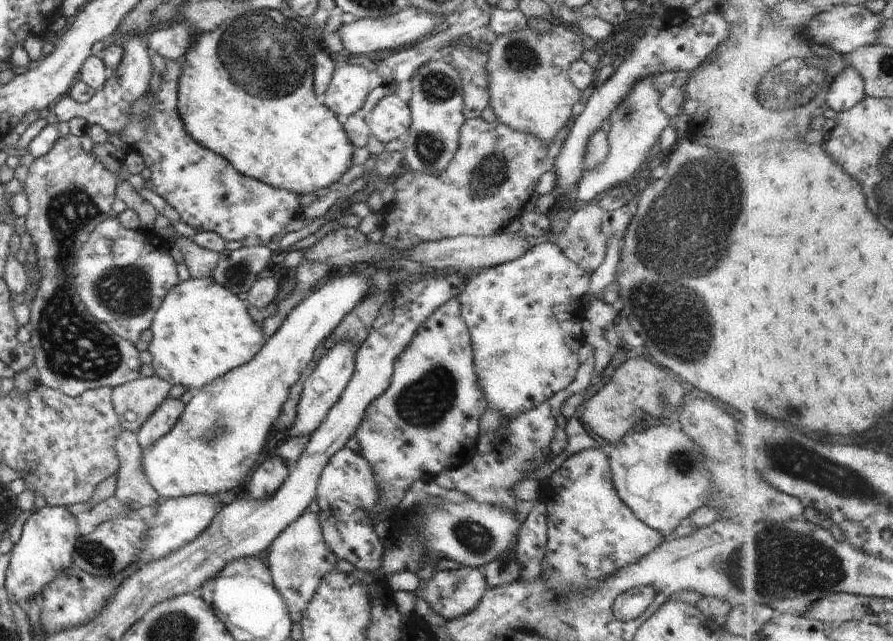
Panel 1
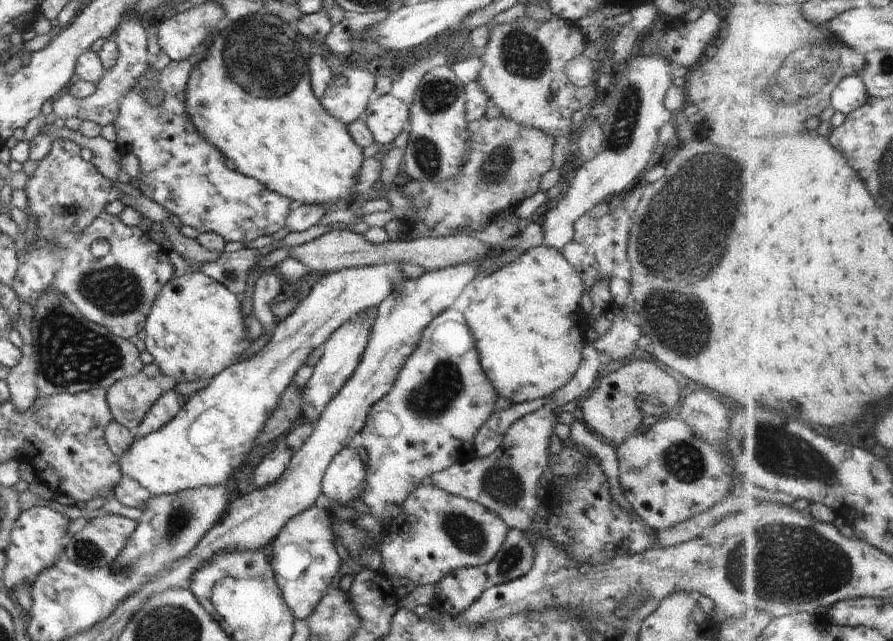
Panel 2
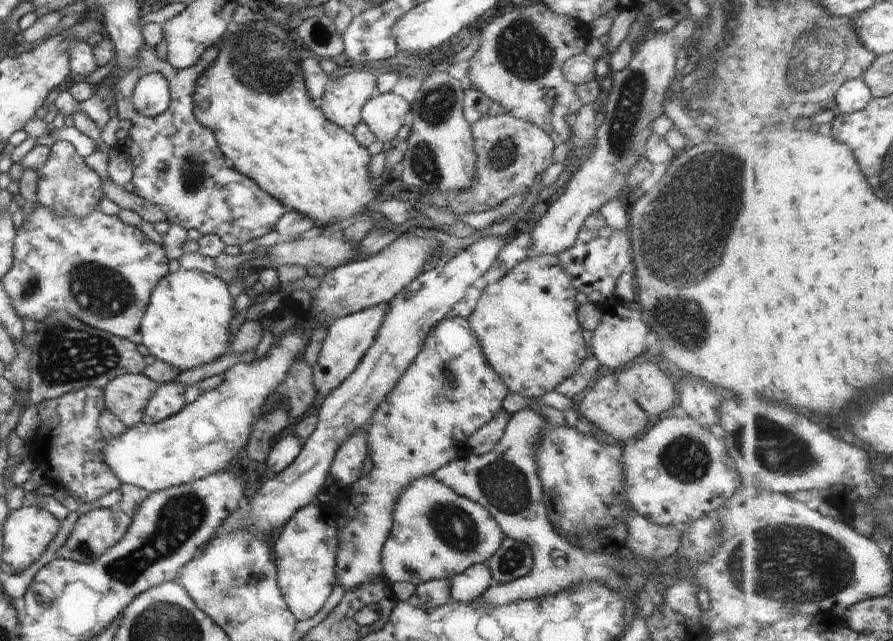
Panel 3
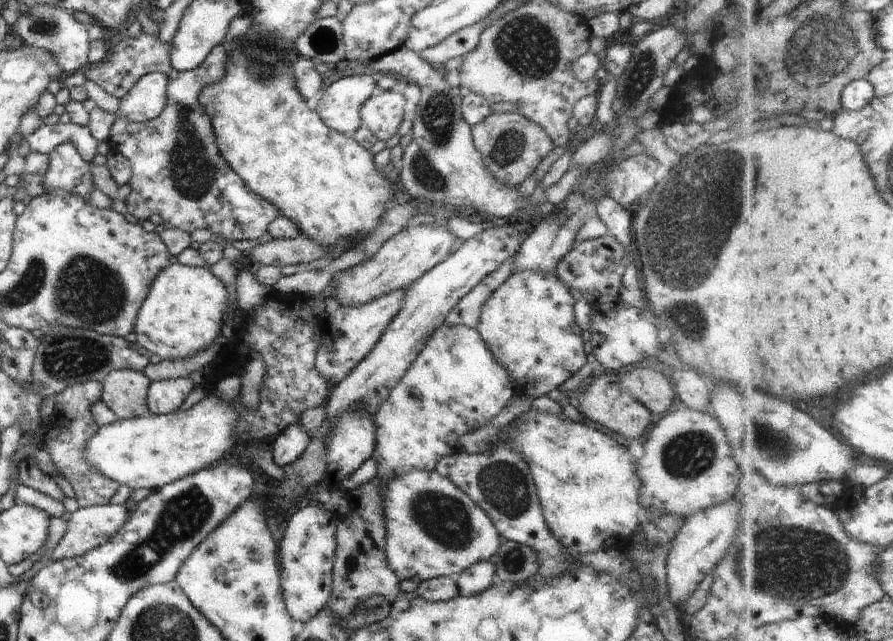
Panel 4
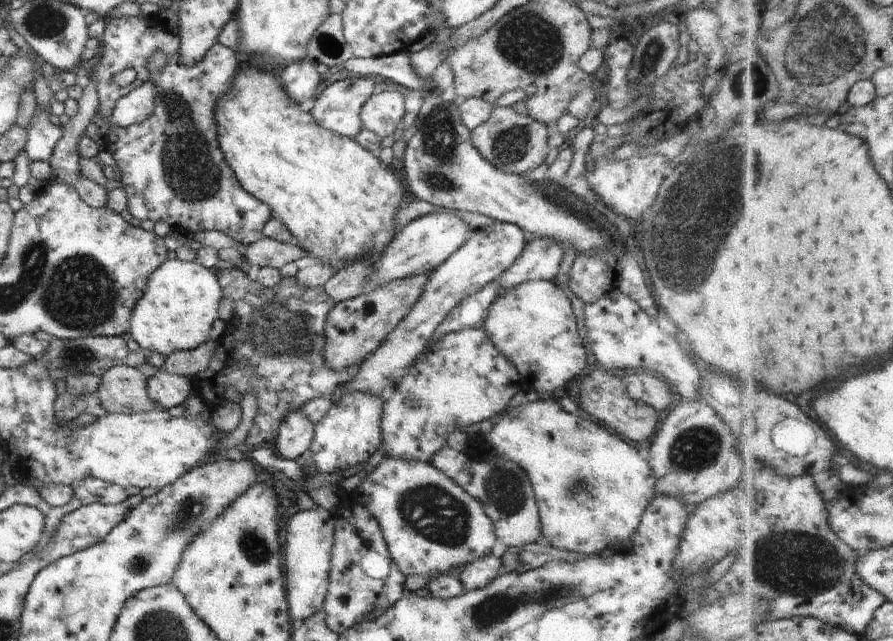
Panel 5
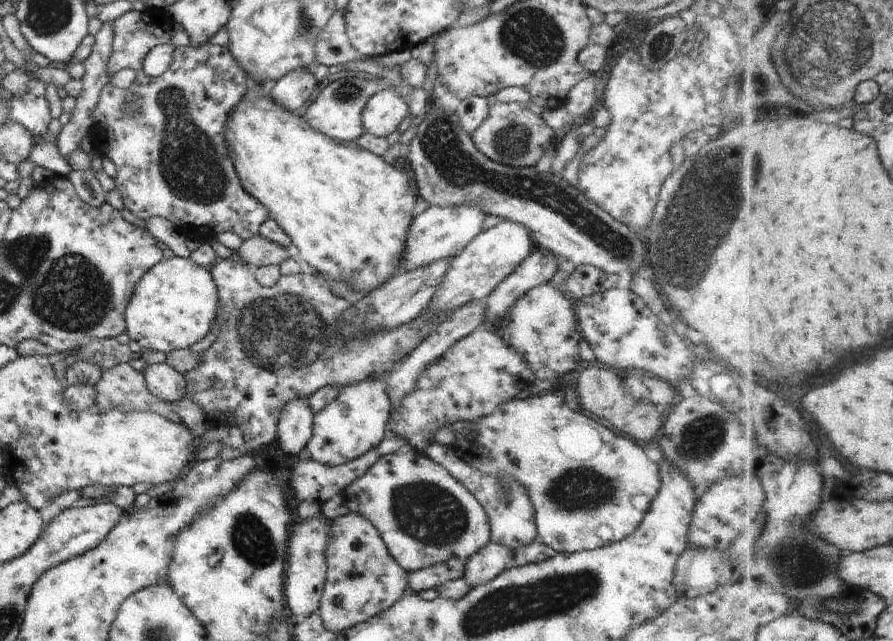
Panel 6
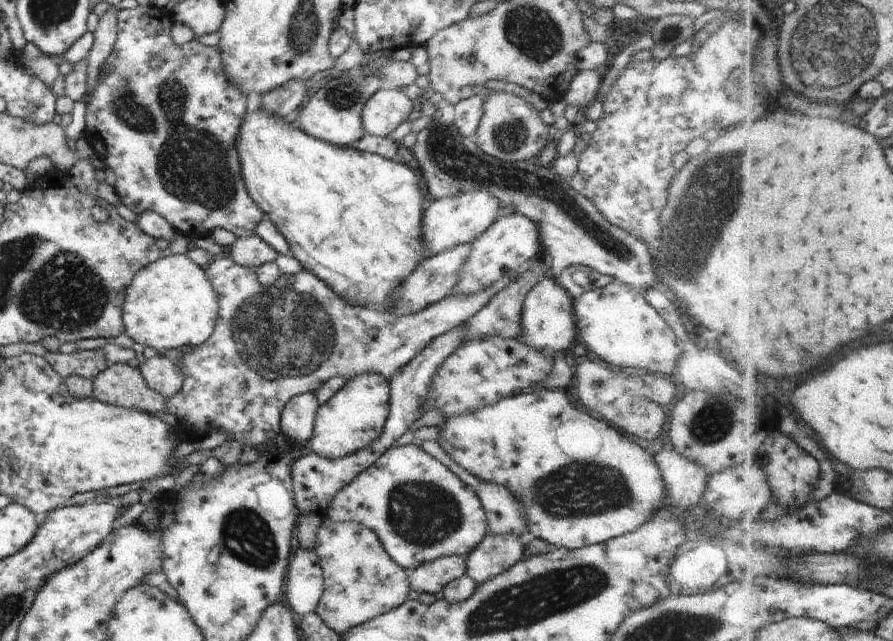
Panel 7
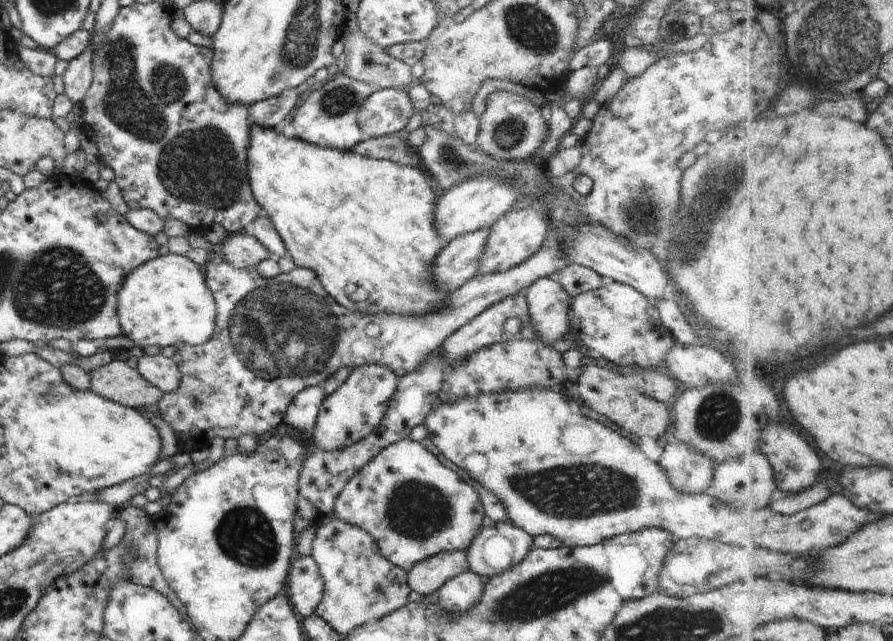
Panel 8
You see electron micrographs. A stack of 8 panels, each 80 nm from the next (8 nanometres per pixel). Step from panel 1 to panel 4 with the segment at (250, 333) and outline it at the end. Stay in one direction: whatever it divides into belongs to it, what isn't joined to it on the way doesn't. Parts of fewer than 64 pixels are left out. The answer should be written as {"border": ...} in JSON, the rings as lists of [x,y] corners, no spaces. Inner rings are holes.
{"border":[[[180,262],[166,267],[154,279],[146,300],[138,311],[134,323],[138,344],[148,352],[160,356],[162,361],[185,359],[207,349],[221,335],[228,293],[226,287],[206,267],[191,267]]]}

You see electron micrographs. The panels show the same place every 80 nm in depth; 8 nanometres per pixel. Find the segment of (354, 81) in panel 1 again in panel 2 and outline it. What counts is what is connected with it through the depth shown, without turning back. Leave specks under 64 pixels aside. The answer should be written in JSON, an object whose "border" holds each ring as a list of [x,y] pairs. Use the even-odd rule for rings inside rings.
{"border":[[[349,67],[333,76],[320,104],[341,123],[362,119],[374,90],[374,76],[361,67]]]}

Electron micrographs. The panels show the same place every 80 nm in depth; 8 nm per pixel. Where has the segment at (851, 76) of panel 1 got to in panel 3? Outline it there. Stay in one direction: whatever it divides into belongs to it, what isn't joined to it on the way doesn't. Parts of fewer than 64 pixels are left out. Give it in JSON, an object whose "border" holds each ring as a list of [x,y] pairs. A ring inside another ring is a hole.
{"border":[[[864,78],[849,80],[837,94],[837,113],[852,114],[864,110],[875,97]]]}

